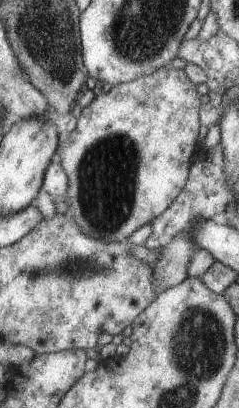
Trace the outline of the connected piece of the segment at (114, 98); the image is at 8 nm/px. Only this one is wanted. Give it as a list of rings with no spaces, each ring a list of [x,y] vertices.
[[[170,69],[160,70],[150,73],[150,75],[141,76],[130,82],[120,83],[112,87],[108,93],[98,95],[87,107],[82,109],[80,117],[78,117],[78,125],[70,133],[65,136],[64,140],[58,143],[60,156],[60,165],[64,169],[64,173],[68,179],[68,190],[65,192],[64,198],[68,197],[68,209],[76,221],[76,225],[90,237],[94,239],[102,239],[102,241],[118,241],[126,242],[134,231],[151,223],[158,215],[161,215],[170,205],[172,201],[182,193],[190,170],[190,157],[198,153],[200,145],[198,144],[198,133],[201,127],[199,121],[199,108],[202,105],[201,96],[196,90],[197,85],[188,79],[186,73],[182,70]]]

